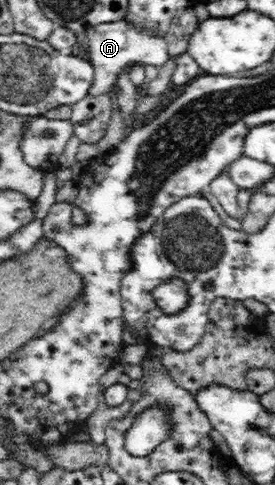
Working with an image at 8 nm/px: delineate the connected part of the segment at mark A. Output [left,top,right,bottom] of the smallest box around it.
[86,20,170,97]

